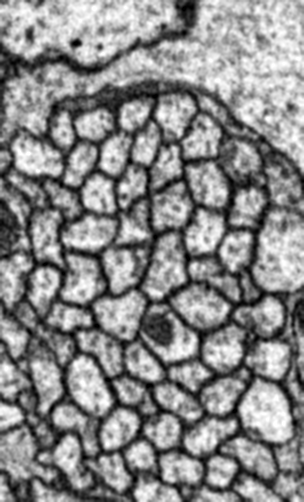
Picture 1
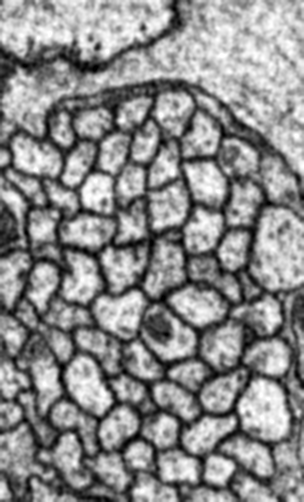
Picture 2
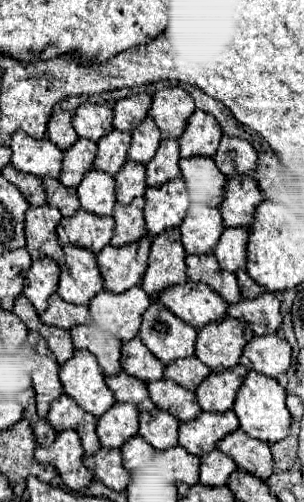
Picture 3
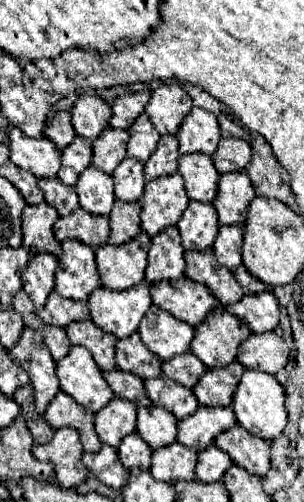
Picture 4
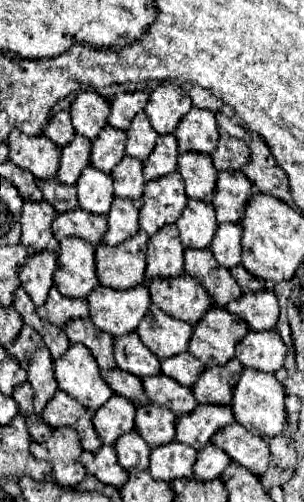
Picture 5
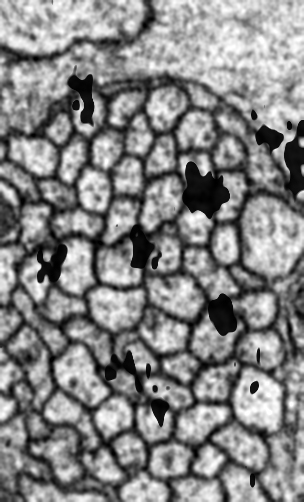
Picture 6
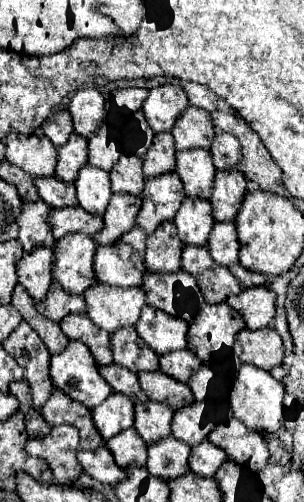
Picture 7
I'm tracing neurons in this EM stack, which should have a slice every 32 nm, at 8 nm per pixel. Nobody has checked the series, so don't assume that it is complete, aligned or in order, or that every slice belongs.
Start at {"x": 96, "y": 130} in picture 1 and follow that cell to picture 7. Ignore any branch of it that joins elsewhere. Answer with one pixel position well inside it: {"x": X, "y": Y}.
{"x": 88, "y": 110}

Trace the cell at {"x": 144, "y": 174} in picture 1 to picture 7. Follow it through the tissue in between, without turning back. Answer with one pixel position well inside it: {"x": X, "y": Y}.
{"x": 127, "y": 177}

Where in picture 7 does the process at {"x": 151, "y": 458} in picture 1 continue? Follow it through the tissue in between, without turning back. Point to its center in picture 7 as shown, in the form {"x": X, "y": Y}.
{"x": 128, "y": 448}

